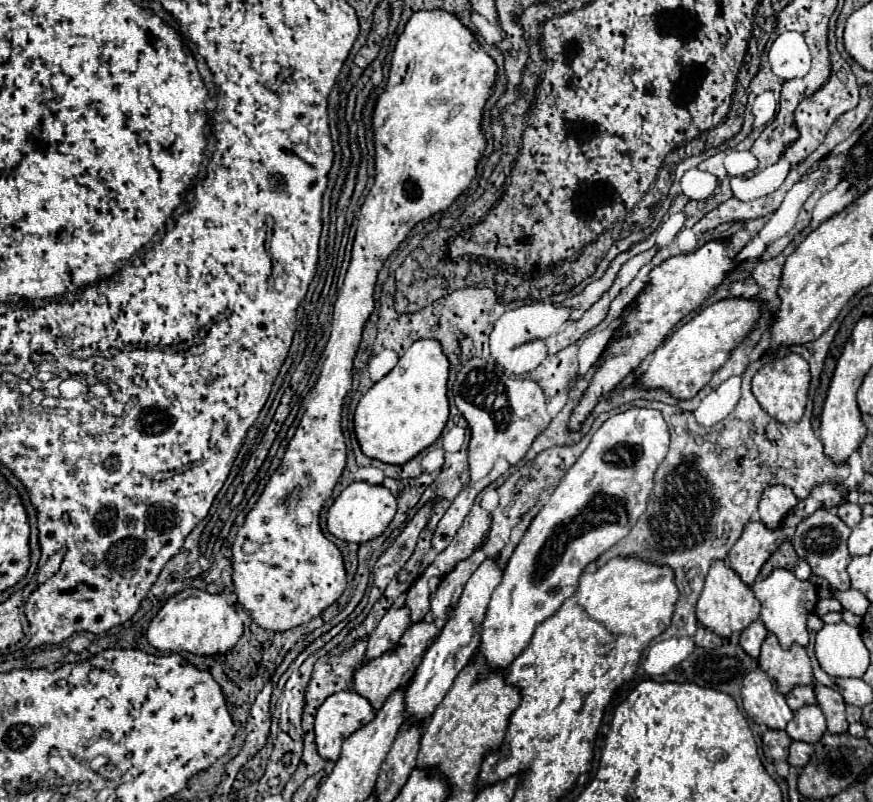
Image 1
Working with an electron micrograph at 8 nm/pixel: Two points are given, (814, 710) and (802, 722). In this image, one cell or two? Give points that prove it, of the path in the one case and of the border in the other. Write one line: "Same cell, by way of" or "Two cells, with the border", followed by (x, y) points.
Same cell, by way of (805, 714)

